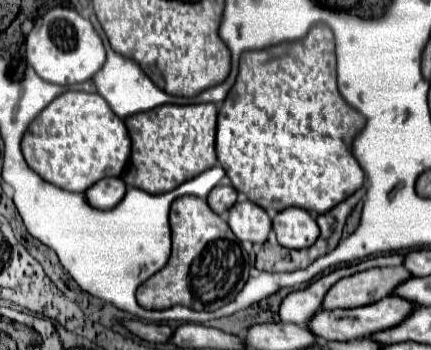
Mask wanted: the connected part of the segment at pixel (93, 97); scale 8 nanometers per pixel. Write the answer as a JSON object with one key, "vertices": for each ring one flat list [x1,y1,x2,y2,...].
{"vertices":[[66,91,28,127,22,139,26,163,46,181,66,191,84,193,104,177,120,177,130,159,132,141,124,121,98,93]]}

